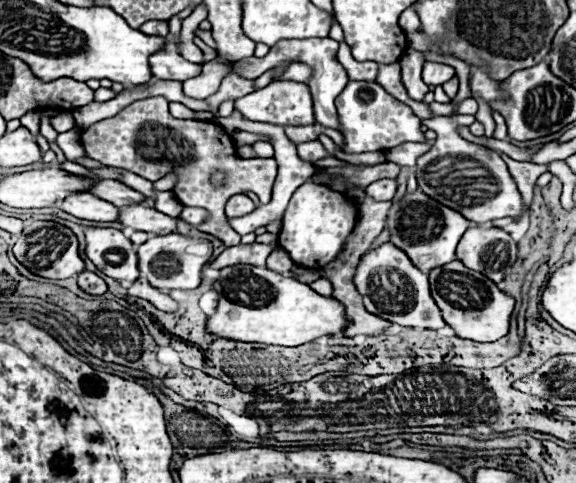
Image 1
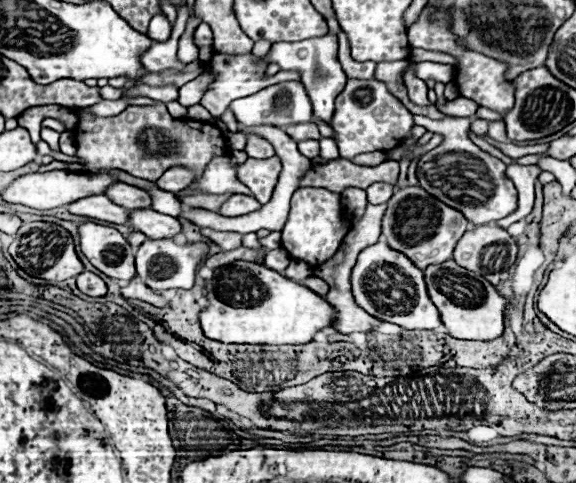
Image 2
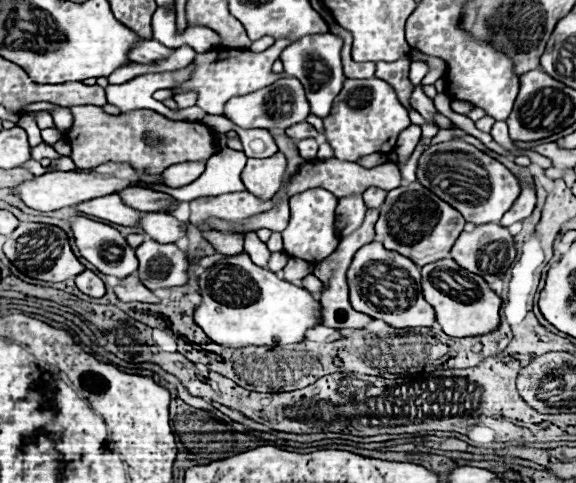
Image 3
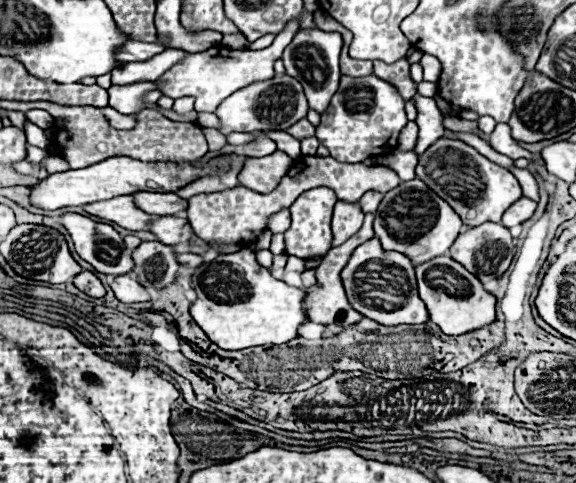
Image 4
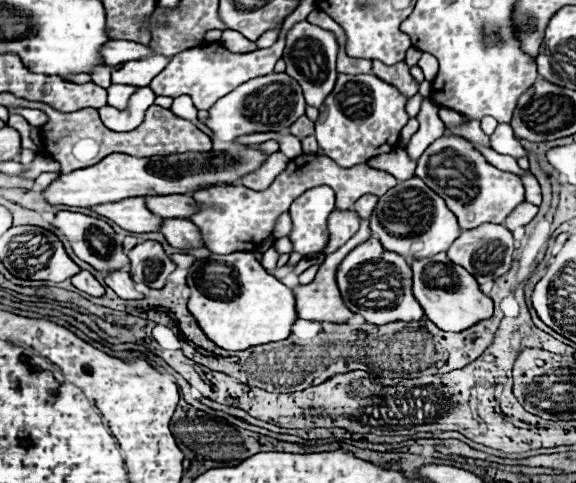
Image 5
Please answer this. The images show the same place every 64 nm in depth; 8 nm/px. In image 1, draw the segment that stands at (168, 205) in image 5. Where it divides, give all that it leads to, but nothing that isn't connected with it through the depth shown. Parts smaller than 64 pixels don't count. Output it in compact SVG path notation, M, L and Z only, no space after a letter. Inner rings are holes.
M100 180L100 182L94 182L88 192L94 194L94 196L98 196L98 198L102 198L102 200L112 202L118 208L130 206L130 204L142 204L146 200L146 196L138 194L136 190L128 188L126 184L122 184L118 180Z

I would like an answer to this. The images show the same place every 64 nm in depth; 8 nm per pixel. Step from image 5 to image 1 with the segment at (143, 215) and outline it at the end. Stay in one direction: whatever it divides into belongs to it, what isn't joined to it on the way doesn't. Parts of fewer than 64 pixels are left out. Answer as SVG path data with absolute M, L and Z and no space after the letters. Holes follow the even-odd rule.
M76 192L74 196L68 196L66 200L60 200L54 206L76 218L84 218L84 220L92 220L92 222L118 220L118 208L114 204L100 200L88 192Z

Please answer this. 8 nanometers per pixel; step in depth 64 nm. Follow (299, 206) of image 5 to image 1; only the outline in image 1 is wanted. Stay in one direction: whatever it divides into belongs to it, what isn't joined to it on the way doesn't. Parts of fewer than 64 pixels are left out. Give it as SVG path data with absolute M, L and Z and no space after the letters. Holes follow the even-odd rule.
M304 182L292 194L292 200L286 208L282 230L278 234L278 246L286 250L296 264L312 270L322 270L342 252L342 246L356 226L356 218L358 204L352 198L330 190L328 186Z

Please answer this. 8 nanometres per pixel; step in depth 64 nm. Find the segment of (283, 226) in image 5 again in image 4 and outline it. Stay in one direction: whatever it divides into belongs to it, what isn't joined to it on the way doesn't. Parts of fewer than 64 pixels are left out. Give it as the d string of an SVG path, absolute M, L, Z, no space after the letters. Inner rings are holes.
M284 208L284 210L276 212L274 216L270 216L270 220L268 220L268 230L272 230L274 234L282 234L282 232L286 232L288 228L290 228L290 212L288 212L288 208Z

